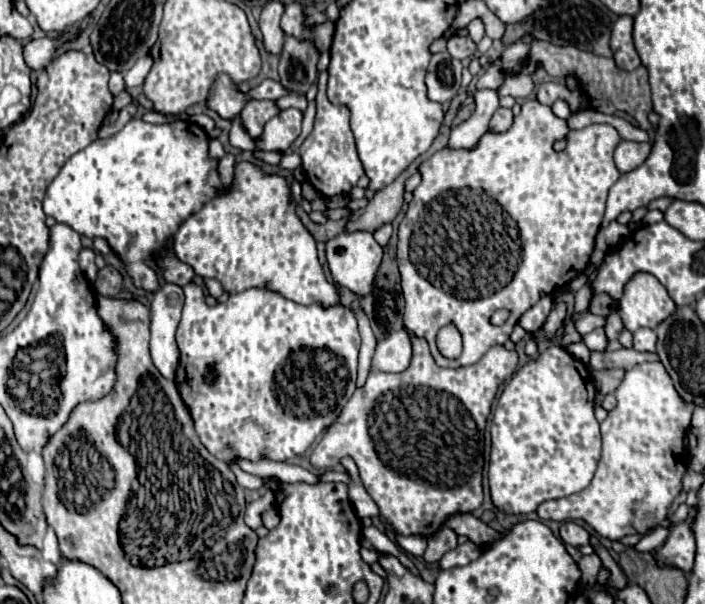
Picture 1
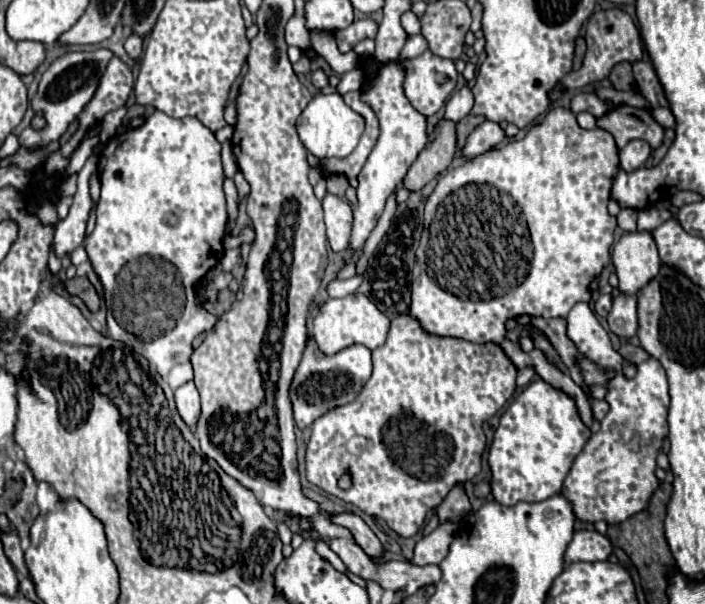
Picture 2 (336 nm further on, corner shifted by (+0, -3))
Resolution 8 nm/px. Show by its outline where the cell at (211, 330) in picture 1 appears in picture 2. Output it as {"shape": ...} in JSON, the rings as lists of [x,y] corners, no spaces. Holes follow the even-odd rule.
{"shape":[[[309,335],[301,363],[289,387],[289,397],[297,427],[305,429],[327,411],[351,403],[359,395],[359,391],[363,389],[369,377],[371,377],[371,351],[365,345],[351,345],[335,355],[325,355],[319,351],[313,335]]]}

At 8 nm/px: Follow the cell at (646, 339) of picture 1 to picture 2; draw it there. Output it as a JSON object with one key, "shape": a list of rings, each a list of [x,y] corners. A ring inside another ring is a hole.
{"shape":[[[619,295],[613,301],[613,309],[607,315],[609,329],[619,337],[619,339],[631,339],[637,335],[639,327],[639,317],[637,317],[637,299]]]}

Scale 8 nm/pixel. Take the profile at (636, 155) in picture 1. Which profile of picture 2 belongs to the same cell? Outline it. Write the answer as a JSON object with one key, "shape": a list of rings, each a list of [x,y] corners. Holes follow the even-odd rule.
{"shape":[[[629,141],[619,153],[621,169],[631,173],[631,171],[639,169],[649,159],[649,155],[651,155],[651,147],[645,141]]]}

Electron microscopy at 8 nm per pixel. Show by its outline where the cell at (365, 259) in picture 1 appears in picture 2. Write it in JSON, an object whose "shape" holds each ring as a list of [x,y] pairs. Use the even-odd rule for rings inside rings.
{"shape":[[[327,195],[323,199],[323,211],[325,211],[325,225],[327,225],[327,239],[335,253],[341,253],[349,249],[351,239],[351,225],[353,225],[353,213],[347,201],[343,201],[337,195]]]}

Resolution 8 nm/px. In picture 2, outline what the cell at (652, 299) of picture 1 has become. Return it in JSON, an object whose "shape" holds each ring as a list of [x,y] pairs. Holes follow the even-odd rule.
{"shape":[[[625,233],[613,247],[611,261],[619,277],[619,293],[637,295],[651,279],[659,275],[661,261],[651,233]]]}

